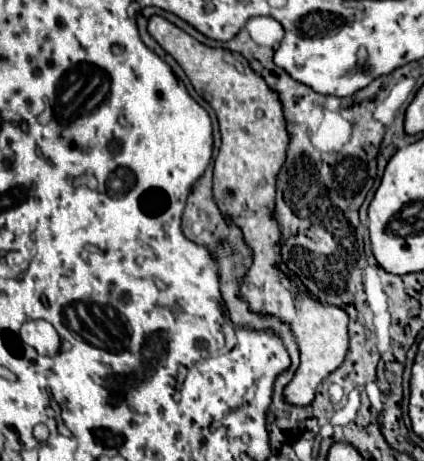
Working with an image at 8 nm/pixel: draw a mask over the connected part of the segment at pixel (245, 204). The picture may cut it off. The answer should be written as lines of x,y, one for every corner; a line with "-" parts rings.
151,16
147,28
159,46
177,60
193,88
217,114
223,142
215,160
213,196
221,212
229,214
231,222
243,230
243,236
255,254
255,262
243,280
245,288
241,288
241,294
249,302
251,310
275,314
291,324
301,350
301,366
285,388
285,400
295,406
309,406
319,384
335,372
347,356
349,318
345,310
339,310
339,306
327,306
313,294
307,294
301,280
291,282
281,270
283,262
279,262
279,250
283,246
283,234
273,212
277,174
287,156
289,134
279,94
275,94
275,90
255,74
255,70
251,70
251,64
241,54
223,48
209,48
161,16

